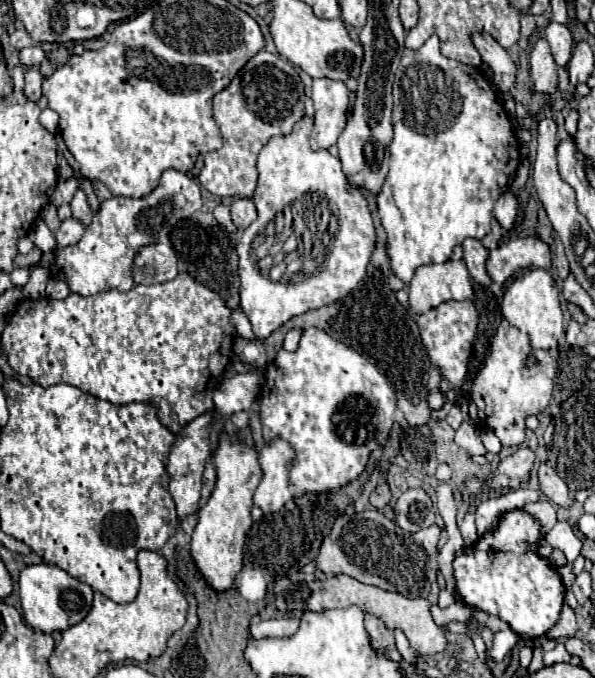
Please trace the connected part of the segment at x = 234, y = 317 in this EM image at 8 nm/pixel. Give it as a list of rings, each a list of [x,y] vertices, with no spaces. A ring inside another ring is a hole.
[[[233,309],[231,311],[231,321],[233,321],[239,337],[243,337],[243,339],[257,339],[255,333],[253,333],[253,329],[251,329],[251,323],[249,323],[247,315],[241,309]]]

